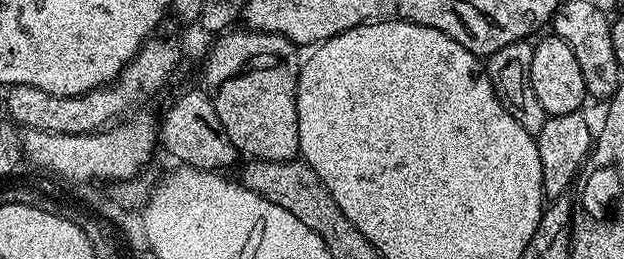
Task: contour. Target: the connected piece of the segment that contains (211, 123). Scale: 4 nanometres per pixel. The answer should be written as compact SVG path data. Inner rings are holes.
M202 87L184 90L183 93L167 107L166 114L160 117L160 145L161 148L166 148L167 151L178 160L178 163L192 169L226 171L229 165L236 164L235 166L237 166L240 161L240 154L237 147L232 143L232 139L228 139L228 135L224 131L224 123L220 123L220 115L216 115L214 100L210 98L209 93Z

